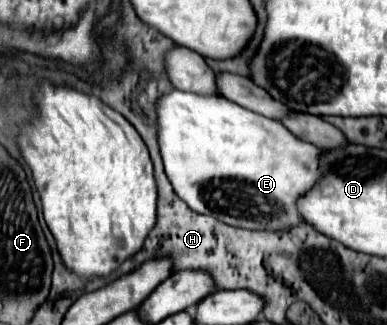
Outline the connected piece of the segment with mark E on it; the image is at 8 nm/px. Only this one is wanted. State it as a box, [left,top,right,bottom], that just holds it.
[156,90,322,232]

